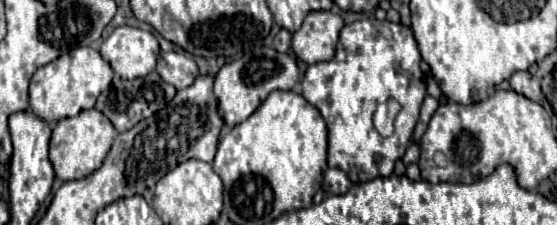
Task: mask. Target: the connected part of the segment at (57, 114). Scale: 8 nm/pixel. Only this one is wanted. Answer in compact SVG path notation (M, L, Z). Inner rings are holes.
M75 48L65 56L41 66L29 84L29 102L37 116L45 122L57 122L69 116L77 116L81 110L89 110L95 106L97 96L111 86L113 70L109 62L101 58L101 54L93 48Z

